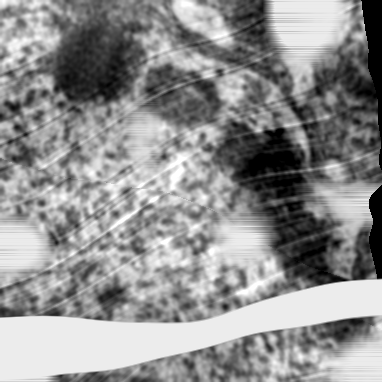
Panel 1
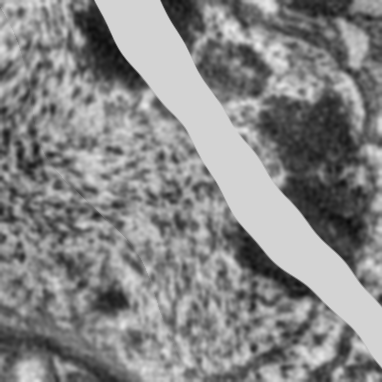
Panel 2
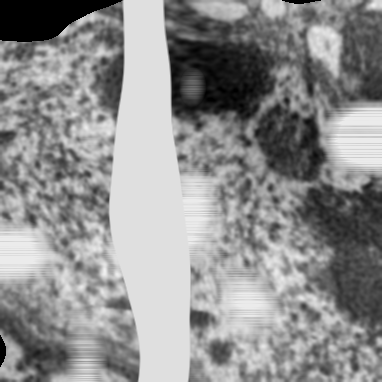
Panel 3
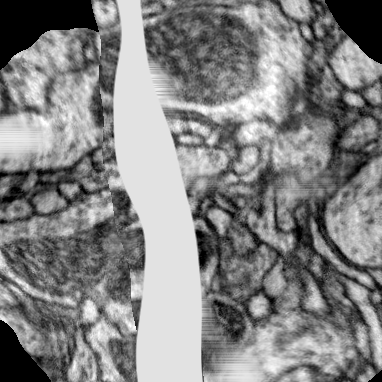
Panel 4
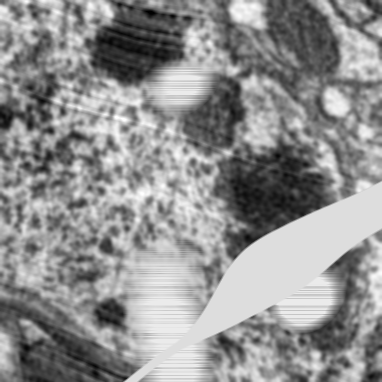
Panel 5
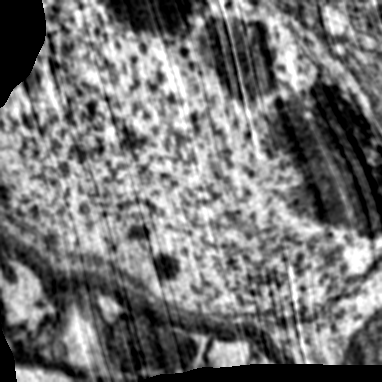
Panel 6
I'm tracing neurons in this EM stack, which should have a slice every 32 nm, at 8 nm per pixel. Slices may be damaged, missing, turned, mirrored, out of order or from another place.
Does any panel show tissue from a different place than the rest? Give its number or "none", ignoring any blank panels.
4

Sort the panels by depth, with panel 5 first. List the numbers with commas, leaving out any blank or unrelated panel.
5, 6, 3, 2, 1

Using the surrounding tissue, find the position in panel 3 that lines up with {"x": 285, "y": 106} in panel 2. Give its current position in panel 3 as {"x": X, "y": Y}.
{"x": 335, "y": 196}

